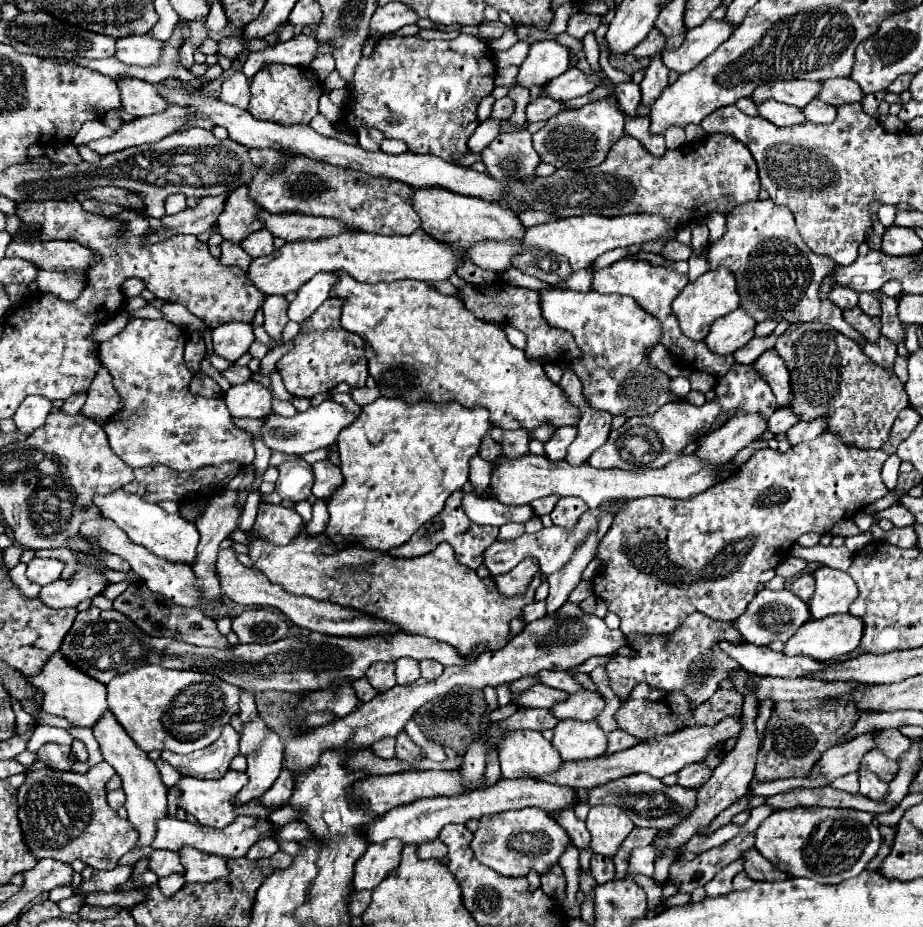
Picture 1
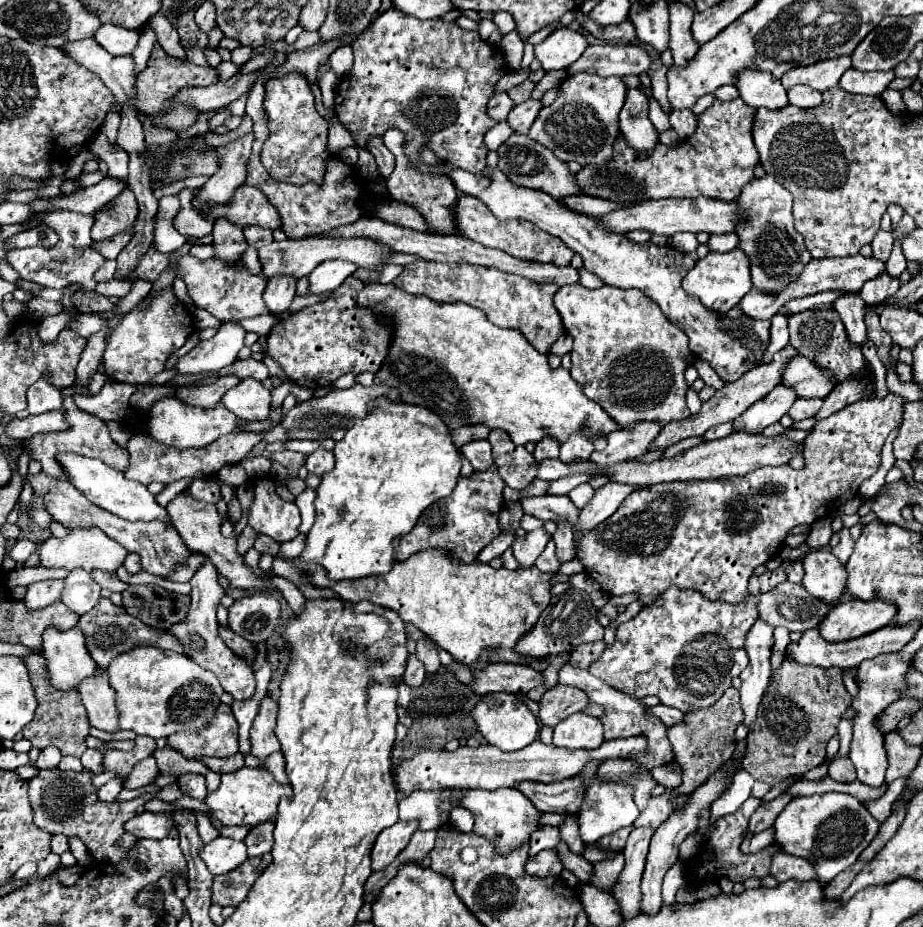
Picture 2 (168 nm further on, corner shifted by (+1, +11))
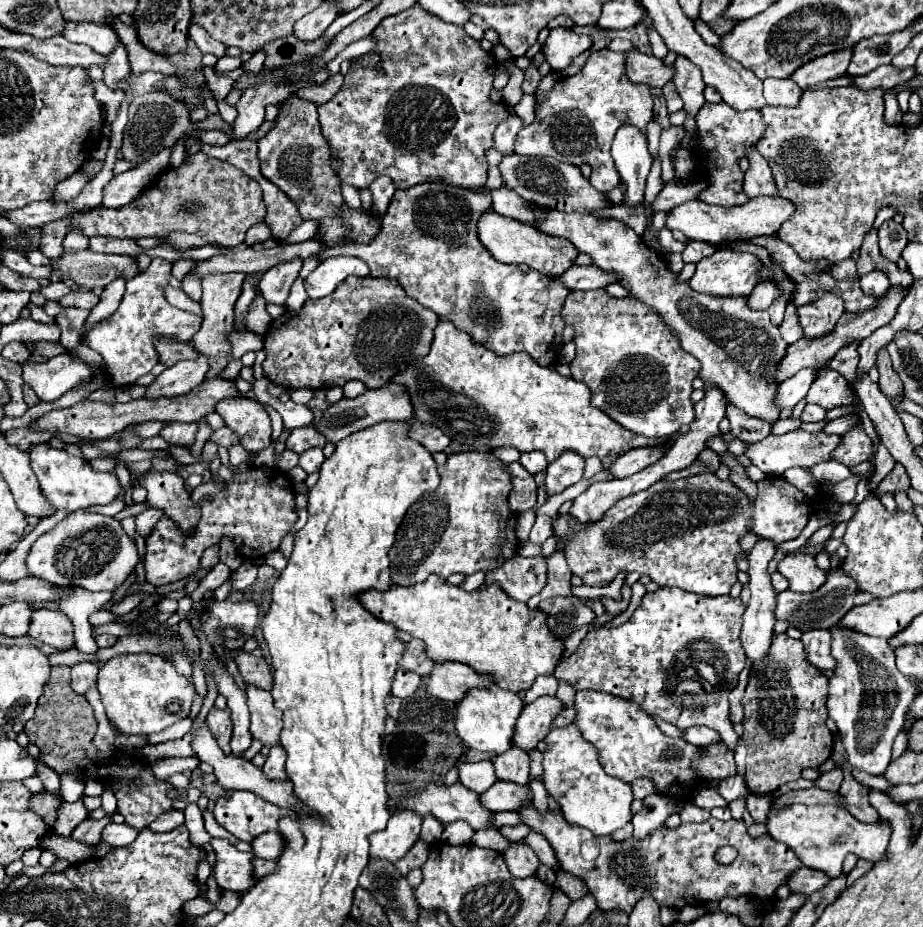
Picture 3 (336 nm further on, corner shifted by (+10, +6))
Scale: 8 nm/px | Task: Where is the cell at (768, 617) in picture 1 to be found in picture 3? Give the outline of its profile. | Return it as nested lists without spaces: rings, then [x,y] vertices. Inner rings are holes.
[[[840,568],[838,570],[830,570],[828,572],[828,580],[824,582],[824,586],[820,586],[820,590],[812,592],[812,594],[796,594],[792,590],[780,592],[778,594],[778,608],[776,608],[776,618],[778,620],[788,620],[790,626],[808,632],[808,630],[816,630],[816,628],[826,628],[830,630],[834,624],[838,624],[844,614],[848,610],[854,608],[854,596],[858,594],[858,586],[856,582],[852,582],[852,578],[848,578]]]

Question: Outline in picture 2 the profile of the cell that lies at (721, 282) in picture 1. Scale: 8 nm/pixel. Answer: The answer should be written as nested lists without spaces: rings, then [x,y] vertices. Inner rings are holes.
[[[733,249],[729,253],[707,253],[685,275],[683,289],[685,289],[685,293],[689,293],[689,297],[697,297],[707,309],[715,311],[717,315],[723,315],[723,313],[731,311],[745,293],[751,291],[749,261],[741,249]]]

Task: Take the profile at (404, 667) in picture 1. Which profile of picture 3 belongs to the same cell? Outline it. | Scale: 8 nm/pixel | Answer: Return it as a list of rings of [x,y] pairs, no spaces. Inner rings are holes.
[[[398,668],[394,680],[392,680],[392,694],[398,696],[398,698],[408,698],[416,692],[420,684],[420,676],[418,674],[412,674],[410,670],[404,670],[404,668]]]

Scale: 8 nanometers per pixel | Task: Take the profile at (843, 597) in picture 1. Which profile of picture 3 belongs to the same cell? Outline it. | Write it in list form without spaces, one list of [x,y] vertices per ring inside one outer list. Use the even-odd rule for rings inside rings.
[[[804,552],[786,554],[778,562],[778,572],[788,578],[792,592],[814,592],[826,582],[826,572],[822,572],[814,558]]]

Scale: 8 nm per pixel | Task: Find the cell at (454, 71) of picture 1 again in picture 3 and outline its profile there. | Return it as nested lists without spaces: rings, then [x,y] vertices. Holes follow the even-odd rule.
[[[412,6],[396,16],[388,16],[384,18],[378,28],[374,30],[374,36],[378,38],[376,44],[376,52],[382,54],[382,70],[378,66],[372,68],[364,68],[354,64],[350,68],[350,72],[344,76],[344,86],[340,88],[340,92],[326,104],[318,106],[318,114],[320,114],[320,126],[322,126],[322,134],[328,140],[330,148],[332,148],[332,156],[338,158],[342,164],[338,168],[338,178],[342,184],[350,184],[358,190],[368,188],[378,176],[388,176],[392,178],[396,188],[410,188],[416,186],[420,182],[446,182],[446,184],[454,184],[454,186],[462,186],[462,188],[482,188],[486,184],[486,172],[488,172],[488,162],[484,152],[492,146],[492,134],[496,130],[496,126],[500,122],[504,122],[504,118],[510,116],[506,104],[502,102],[492,102],[490,100],[490,90],[492,90],[492,80],[494,80],[494,72],[496,72],[496,58],[492,52],[486,52],[478,40],[470,38],[460,26],[454,24],[446,24],[440,22],[440,18],[432,18],[432,14],[428,14],[426,10],[420,10],[420,6]]]

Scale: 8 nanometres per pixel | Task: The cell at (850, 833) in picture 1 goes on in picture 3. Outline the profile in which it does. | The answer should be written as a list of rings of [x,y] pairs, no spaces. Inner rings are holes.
[[[792,804],[792,806],[784,806],[780,810],[770,810],[768,818],[766,818],[766,828],[774,840],[792,848],[804,866],[822,870],[830,878],[836,878],[842,874],[842,862],[848,852],[852,852],[858,858],[868,860],[872,864],[884,860],[888,840],[892,834],[892,828],[888,822],[864,824],[864,822],[856,820],[848,810],[830,806],[830,804],[828,806]]]

